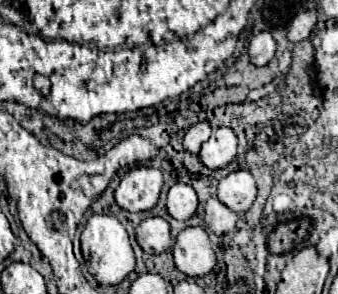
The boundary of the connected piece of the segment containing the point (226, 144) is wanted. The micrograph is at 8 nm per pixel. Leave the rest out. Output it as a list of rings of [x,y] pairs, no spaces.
[[[219,128],[213,136],[201,146],[199,160],[211,168],[225,168],[237,154],[237,136],[231,128]]]

